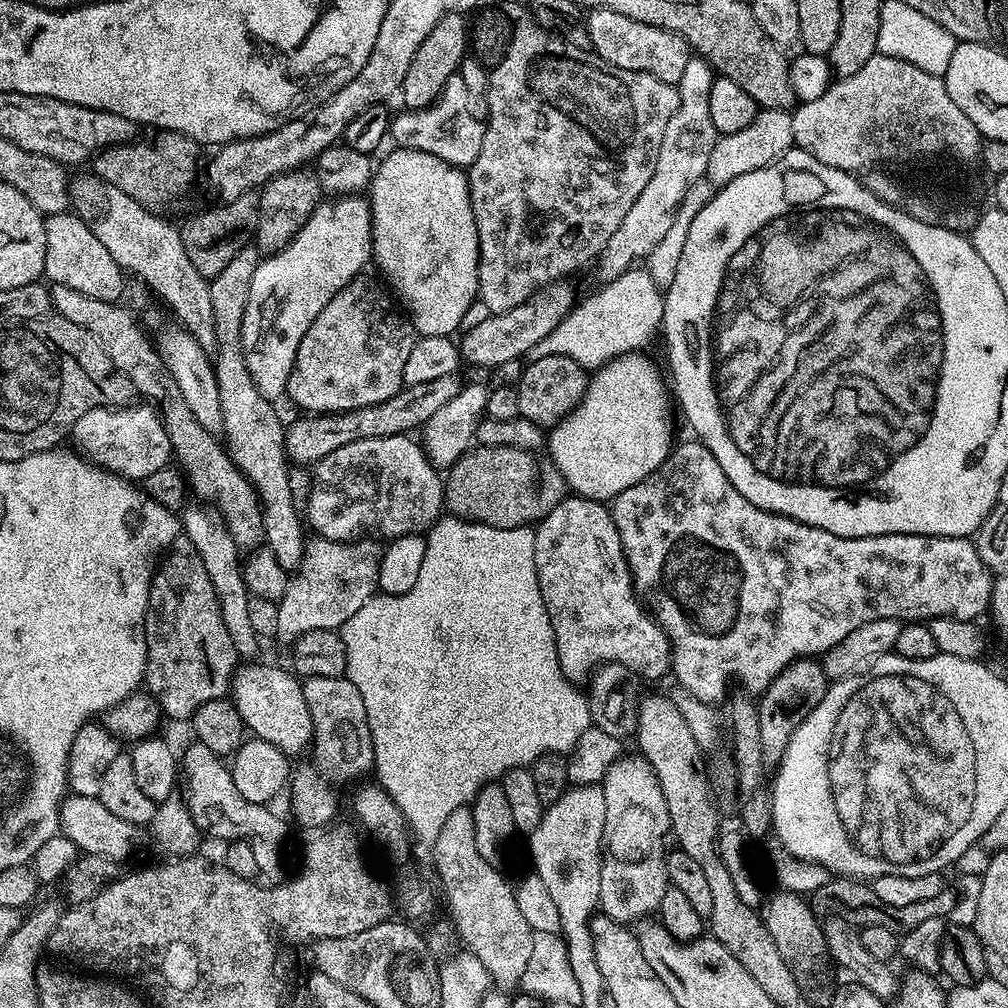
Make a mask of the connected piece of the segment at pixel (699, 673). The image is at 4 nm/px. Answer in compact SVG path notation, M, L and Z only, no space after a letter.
M689 438L685 444L677 443L672 451L664 459L663 464L657 464L653 472L649 472L646 478L642 478L642 482L638 482L634 486L624 488L622 494L618 494L616 499L611 501L610 511L612 514L612 521L620 535L620 546L624 550L624 561L628 564L628 569L632 575L632 587L638 593L639 599L642 601L645 609L650 613L653 620L659 624L661 630L668 635L668 641L672 643L672 667L670 669L671 675L676 675L676 680L680 683L679 687L683 691L694 694L694 698L698 698L707 704L719 705L720 699L729 695L728 683L731 680L740 680L739 686L745 693L759 694L765 692L770 686L770 682L774 682L774 678L778 674L782 674L782 670L786 670L786 666L793 664L795 660L802 660L805 658L820 658L825 652L830 651L834 646L838 646L838 642L842 642L842 638L846 638L846 634L850 634L854 630L858 630L858 626L866 626L866 622L874 622L878 618L890 618L891 620L898 620L901 622L931 622L937 620L939 616L953 616L956 620L970 620L975 621L976 616L980 616L989 611L992 602L992 574L988 571L988 567L982 562L982 558L978 554L975 543L971 539L963 536L915 536L914 534L890 534L889 536L867 536L866 538L842 538L838 534L830 534L830 530L818 530L809 524L803 524L797 520L791 520L788 516L780 516L776 512L767 512L758 506L754 506L742 496L738 494L738 490L734 488L730 482L730 478L726 476L726 470L722 470L722 466L718 464L718 458L714 458L714 454L710 452L708 447L701 444L695 438Z

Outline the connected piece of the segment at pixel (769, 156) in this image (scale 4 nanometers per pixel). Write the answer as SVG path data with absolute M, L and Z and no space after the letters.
M765 108L757 111L754 122L750 122L746 130L738 130L734 134L726 134L717 139L714 150L710 150L706 178L714 186L723 186L734 182L734 178L742 178L742 174L750 174L768 164L777 163L792 151L793 138L791 111L783 108Z

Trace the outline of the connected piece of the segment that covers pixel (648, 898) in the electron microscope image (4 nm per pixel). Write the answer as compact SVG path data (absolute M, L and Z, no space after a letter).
M639 754L621 755L619 760L614 761L602 781L602 787L605 792L606 800L606 822L603 840L603 860L601 862L601 892L599 907L602 909L603 915L617 920L619 924L625 926L631 925L631 920L635 922L643 921L645 918L651 917L653 913L659 909L662 902L662 894L666 894L666 890L670 887L668 882L668 857L666 855L666 847L664 848L664 839L669 839L670 829L672 827L672 819L670 818L670 810L666 806L666 794L662 794L662 786L658 782L658 778L654 774L654 770L650 766L650 762L646 762L643 756Z

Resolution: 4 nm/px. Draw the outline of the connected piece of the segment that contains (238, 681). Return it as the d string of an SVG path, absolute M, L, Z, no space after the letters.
M256 662L241 663L232 674L230 689L232 704L238 710L245 729L253 737L276 745L285 756L295 758L314 740L310 706L306 706L303 683L287 667L275 668L272 664L252 663Z

